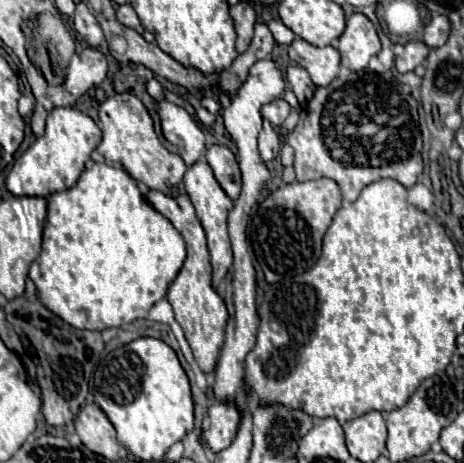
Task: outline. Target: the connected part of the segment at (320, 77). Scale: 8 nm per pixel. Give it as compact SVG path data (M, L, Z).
M295 38L289 46L289 58L303 66L317 86L327 86L339 76L341 54L333 46L319 48L303 38Z

